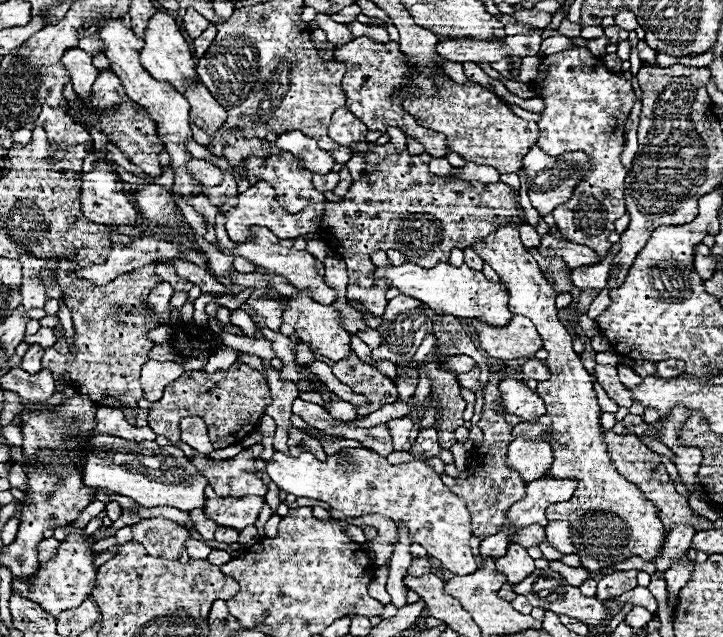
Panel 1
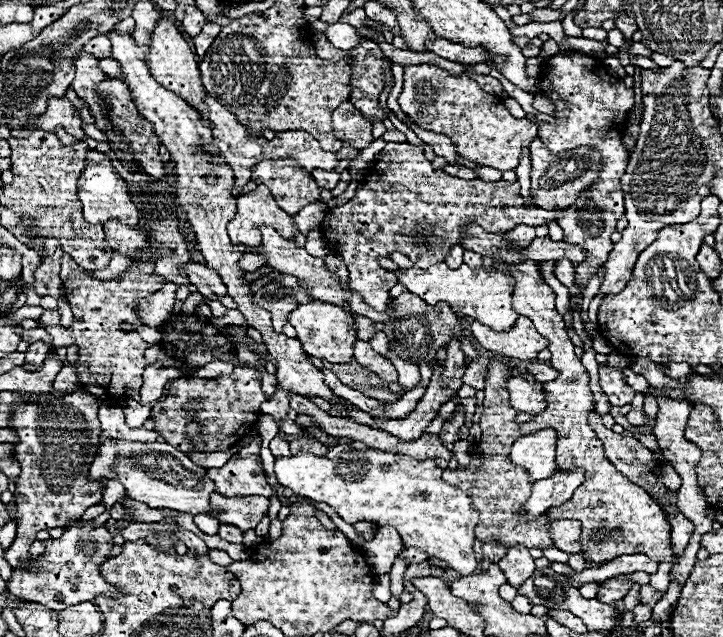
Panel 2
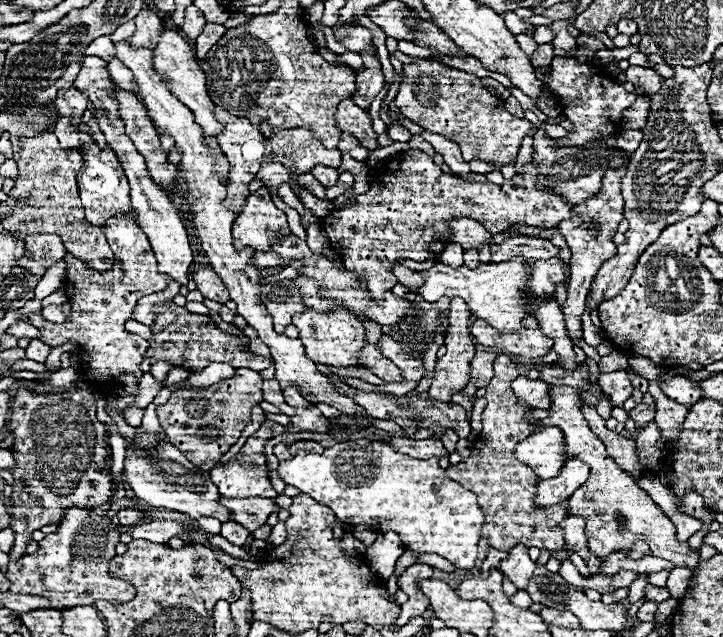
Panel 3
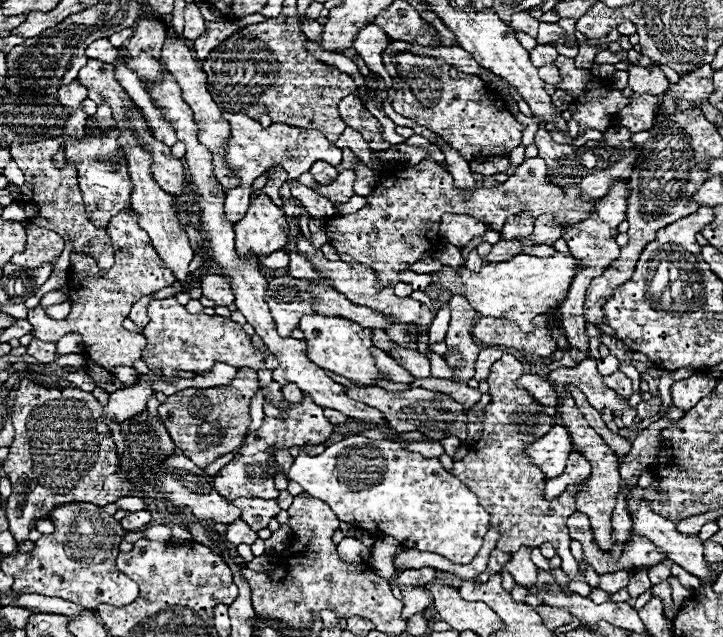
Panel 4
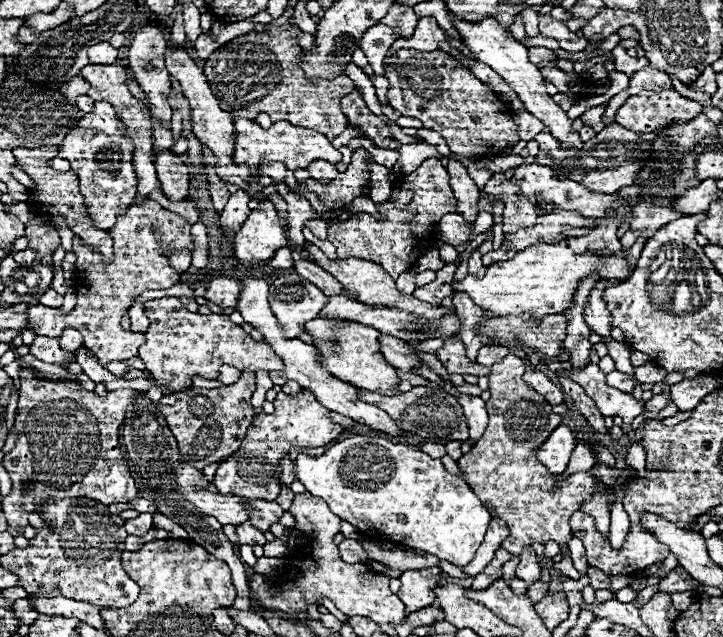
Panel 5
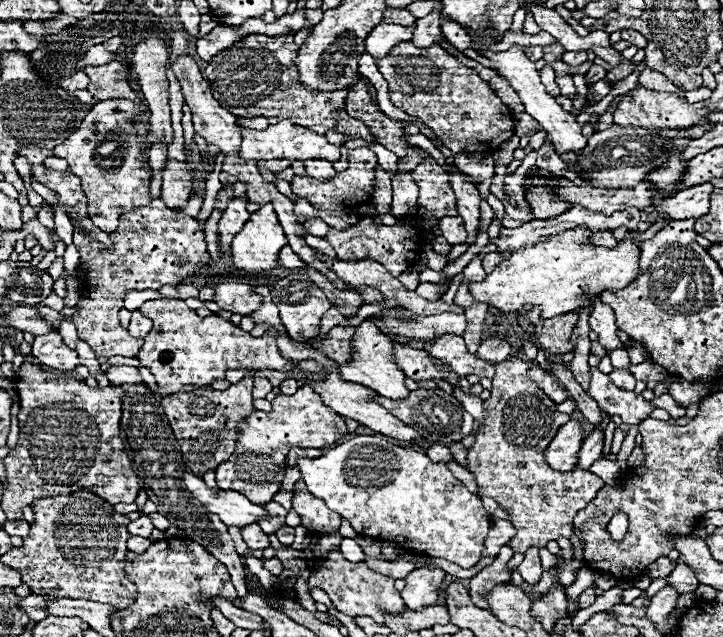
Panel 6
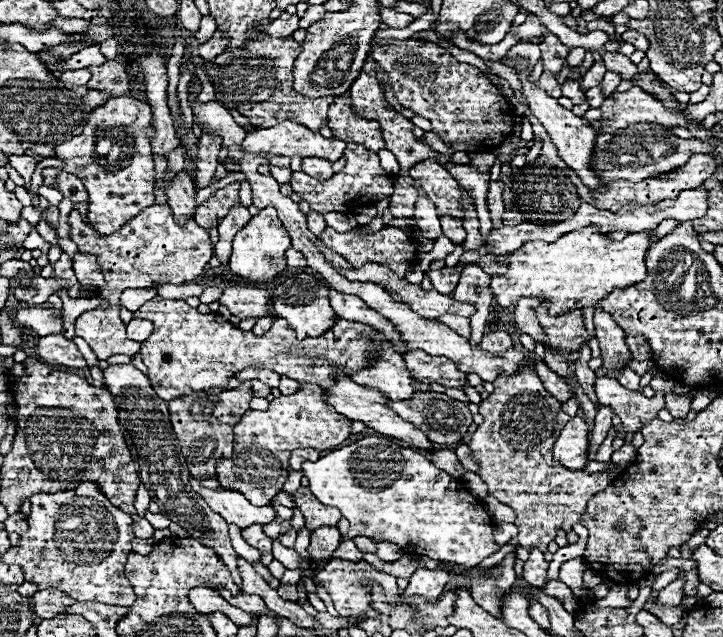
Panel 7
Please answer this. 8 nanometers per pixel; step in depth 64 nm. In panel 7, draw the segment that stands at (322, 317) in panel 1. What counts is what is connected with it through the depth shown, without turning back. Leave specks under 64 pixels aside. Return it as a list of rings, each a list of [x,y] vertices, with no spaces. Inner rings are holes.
[[[380,348],[382,358],[376,360],[374,366],[350,374],[350,380],[358,382],[366,388],[380,390],[390,400],[410,400],[418,390],[414,382],[418,382],[412,372],[406,368],[404,358],[392,348]]]

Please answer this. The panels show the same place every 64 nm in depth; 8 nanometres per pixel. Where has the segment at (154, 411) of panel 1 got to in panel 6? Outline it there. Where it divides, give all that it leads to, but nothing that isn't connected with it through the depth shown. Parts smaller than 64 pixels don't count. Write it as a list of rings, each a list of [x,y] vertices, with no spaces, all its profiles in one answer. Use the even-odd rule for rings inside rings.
[[[252,376],[242,378],[238,384],[228,390],[194,390],[194,392],[178,392],[174,396],[162,398],[162,406],[182,446],[182,458],[186,468],[190,468],[196,476],[212,472],[218,464],[226,462],[238,438],[238,424],[254,410],[252,408]]]

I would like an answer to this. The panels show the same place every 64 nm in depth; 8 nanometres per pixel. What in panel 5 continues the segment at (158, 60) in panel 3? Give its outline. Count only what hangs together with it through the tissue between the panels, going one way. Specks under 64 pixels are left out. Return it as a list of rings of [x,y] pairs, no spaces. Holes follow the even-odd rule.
[[[168,48],[166,52],[166,70],[180,82],[182,86],[182,92],[190,104],[190,110],[192,110],[192,132],[194,136],[204,142],[216,158],[230,158],[232,152],[234,152],[234,122],[232,122],[232,116],[230,112],[222,110],[218,106],[218,100],[212,96],[210,92],[210,86],[208,86],[208,80],[202,72],[202,68],[190,58],[190,54],[184,50],[184,48]]]

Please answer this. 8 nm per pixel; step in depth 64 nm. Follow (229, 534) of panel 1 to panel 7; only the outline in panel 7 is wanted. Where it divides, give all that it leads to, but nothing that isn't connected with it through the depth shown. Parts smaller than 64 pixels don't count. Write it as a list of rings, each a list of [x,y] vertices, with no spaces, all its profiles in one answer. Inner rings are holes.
[[[254,524],[254,528],[244,528],[244,530],[242,530],[242,536],[244,536],[244,540],[246,540],[250,546],[258,548],[262,554],[272,552],[272,540],[262,532],[262,526],[256,526],[256,524]]]

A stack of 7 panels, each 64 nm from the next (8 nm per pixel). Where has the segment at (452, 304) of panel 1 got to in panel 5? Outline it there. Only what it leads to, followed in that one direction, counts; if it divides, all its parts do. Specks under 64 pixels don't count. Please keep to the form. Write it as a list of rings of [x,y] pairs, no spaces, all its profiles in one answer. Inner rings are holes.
[[[568,238],[552,244],[534,244],[526,250],[514,254],[506,262],[496,262],[486,270],[484,278],[466,276],[462,282],[452,284],[456,292],[468,292],[474,304],[494,312],[496,316],[520,316],[522,312],[532,312],[534,316],[562,314],[574,306],[574,292],[582,278],[598,274],[600,280],[626,280],[630,276],[630,264],[624,250],[618,252],[584,252],[576,254],[568,246]]]

